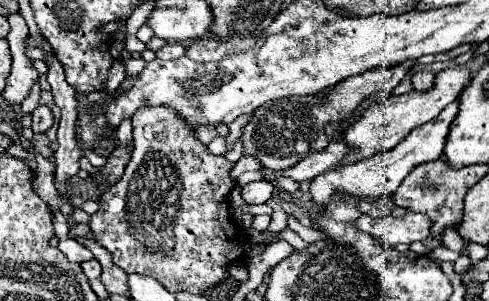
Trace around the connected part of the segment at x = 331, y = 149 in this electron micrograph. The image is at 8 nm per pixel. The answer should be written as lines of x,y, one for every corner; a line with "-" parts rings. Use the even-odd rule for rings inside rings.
330,141
330,145
324,151
318,153
310,153
308,157
304,157
302,161
298,161
296,165
292,165
292,169
284,169
284,173
272,173
272,169
264,169
260,167
260,173
264,179
280,179
280,177
290,177
294,181
312,181
316,175
324,173
326,169
330,169
332,165
336,165
344,155
346,155
348,147
344,141
336,143

